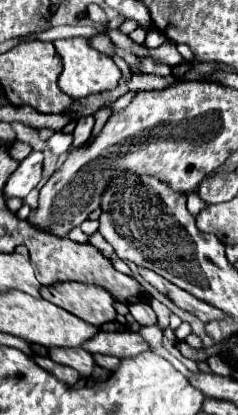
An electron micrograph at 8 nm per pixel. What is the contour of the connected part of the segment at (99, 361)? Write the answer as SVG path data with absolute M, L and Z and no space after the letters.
M94 354L95 363L101 367L105 367L110 371L114 371L120 364L121 360L117 357L102 355L102 354Z

